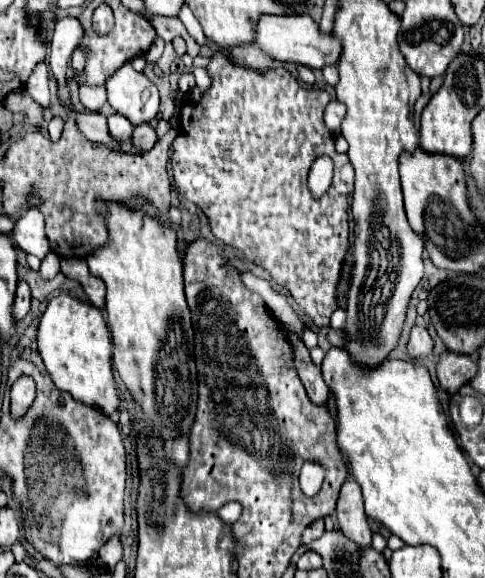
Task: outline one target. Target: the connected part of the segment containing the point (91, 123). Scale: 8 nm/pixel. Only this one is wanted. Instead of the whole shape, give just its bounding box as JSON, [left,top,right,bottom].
[79,113,123,151]

